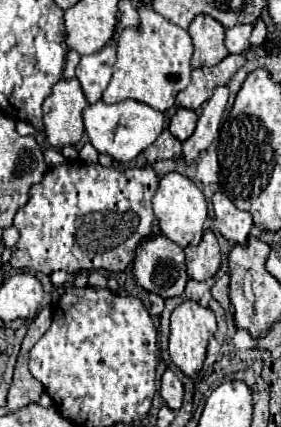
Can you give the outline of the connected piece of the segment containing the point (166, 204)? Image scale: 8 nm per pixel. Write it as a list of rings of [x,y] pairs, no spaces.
[[[168,173],[160,181],[160,187],[152,199],[152,205],[154,205],[154,215],[158,217],[160,229],[170,241],[174,241],[180,247],[200,243],[204,235],[204,221],[208,217],[208,207],[206,207],[206,199],[202,191],[196,187],[194,181],[190,181],[188,177],[180,173]]]

